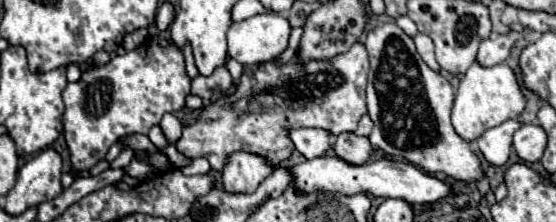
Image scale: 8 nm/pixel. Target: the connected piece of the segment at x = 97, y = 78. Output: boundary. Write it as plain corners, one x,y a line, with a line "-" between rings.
154,36
140,48
126,52
124,56
114,56
108,66
82,72
82,78
68,84
62,92
66,106
62,124
74,170
90,170
96,162
106,158
108,148
118,138
128,134
148,134
152,126
160,124
166,112
184,110
188,94
190,78
186,74
182,52
174,44
162,48

